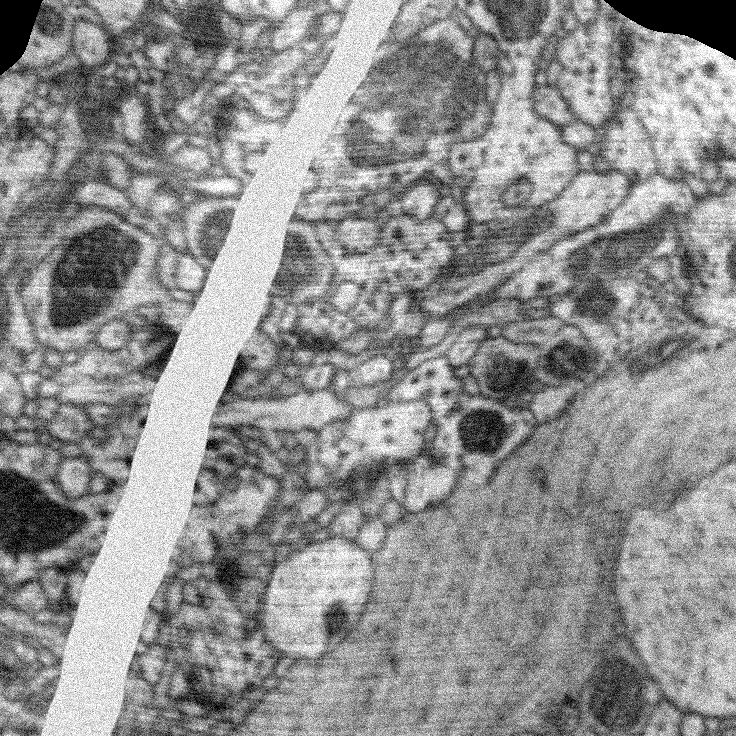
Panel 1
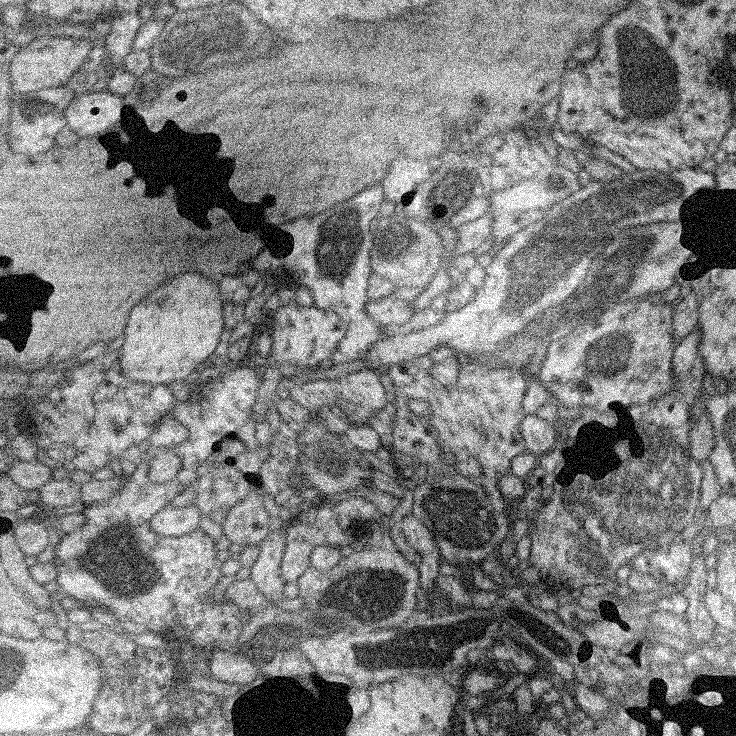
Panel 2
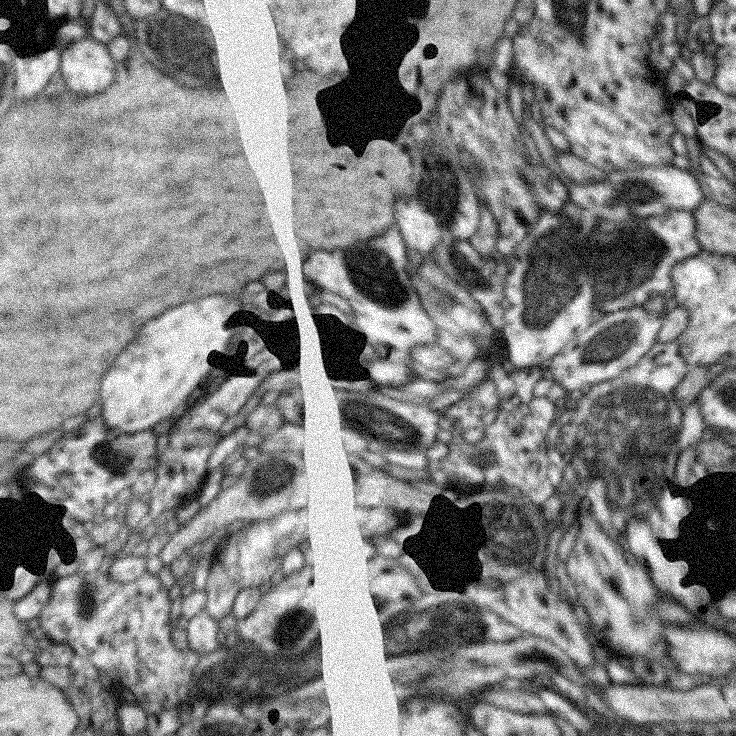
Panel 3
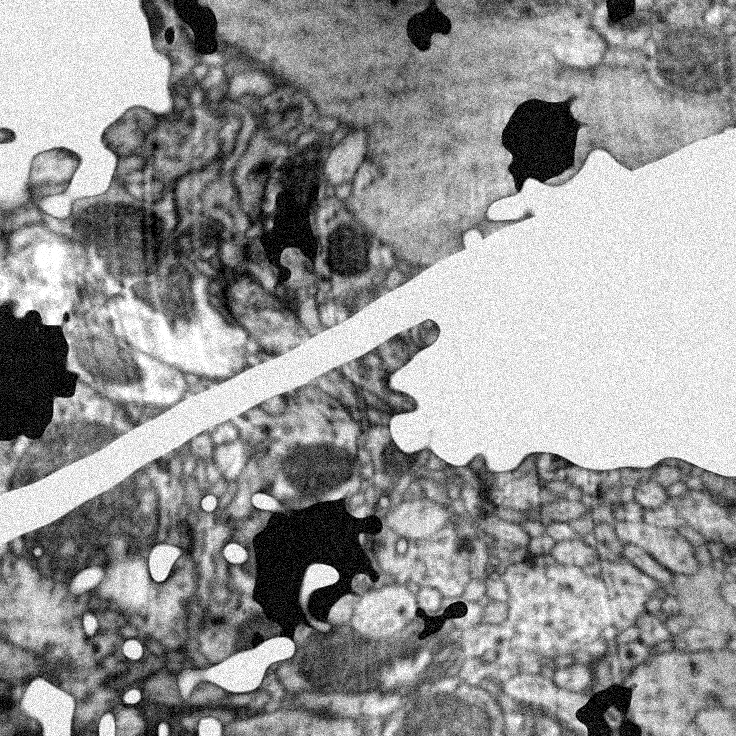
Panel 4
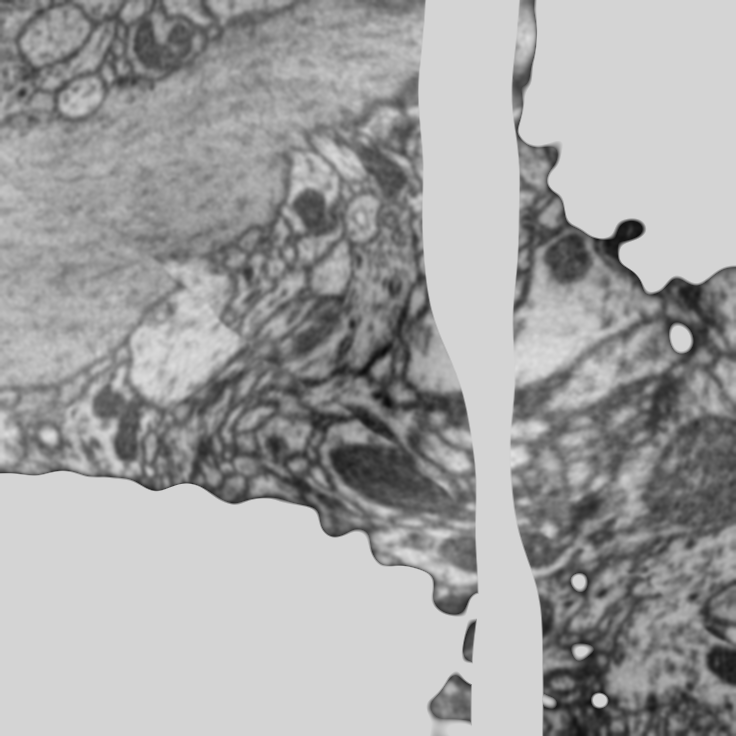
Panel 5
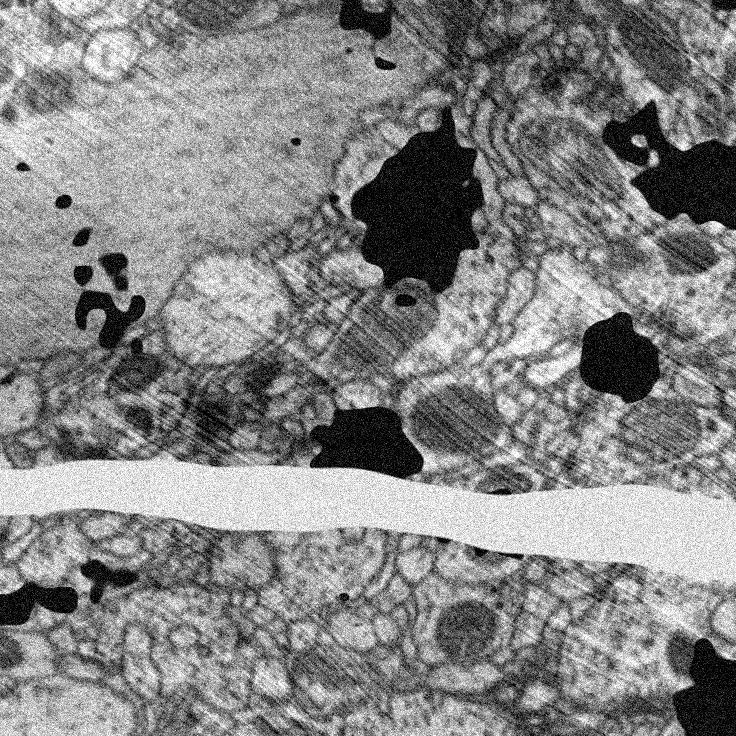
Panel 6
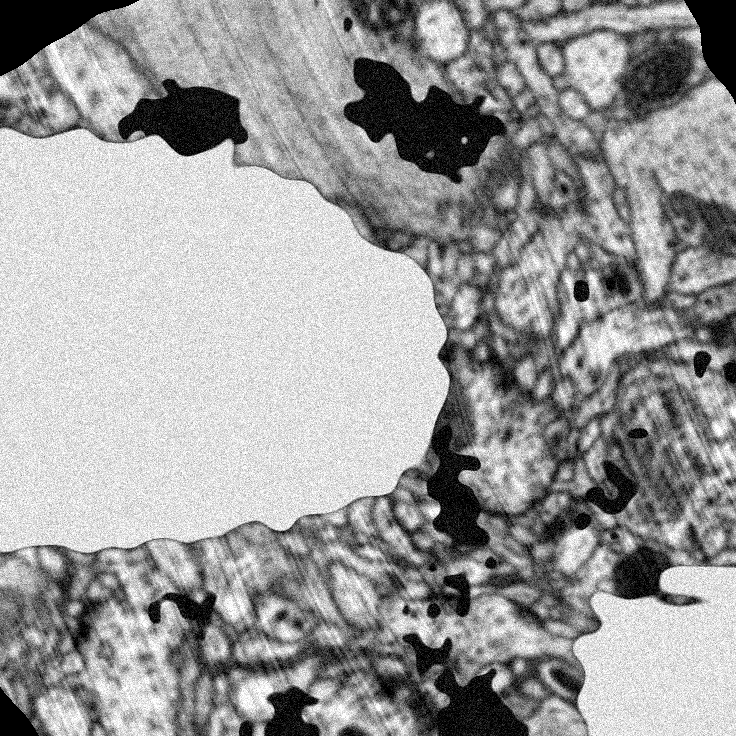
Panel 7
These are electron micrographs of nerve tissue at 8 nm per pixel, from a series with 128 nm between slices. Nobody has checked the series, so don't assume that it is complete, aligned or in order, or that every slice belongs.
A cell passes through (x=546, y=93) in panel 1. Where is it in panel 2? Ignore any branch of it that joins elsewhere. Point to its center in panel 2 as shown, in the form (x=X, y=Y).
(x=594, y=505)

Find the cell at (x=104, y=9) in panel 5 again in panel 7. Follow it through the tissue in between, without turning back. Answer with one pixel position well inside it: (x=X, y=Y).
(x=547, y=5)

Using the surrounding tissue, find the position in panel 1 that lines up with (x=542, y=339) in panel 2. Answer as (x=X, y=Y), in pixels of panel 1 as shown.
(x=497, y=235)

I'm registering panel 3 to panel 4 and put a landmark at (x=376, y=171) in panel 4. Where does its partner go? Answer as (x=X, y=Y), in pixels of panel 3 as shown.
(x=382, y=227)

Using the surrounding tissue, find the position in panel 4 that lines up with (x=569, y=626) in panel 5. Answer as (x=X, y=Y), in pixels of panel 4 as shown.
(x=203, y=658)

